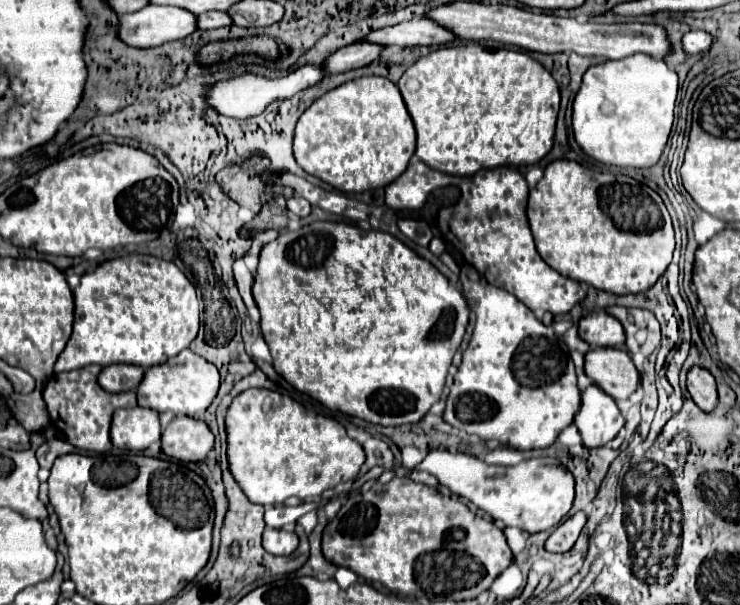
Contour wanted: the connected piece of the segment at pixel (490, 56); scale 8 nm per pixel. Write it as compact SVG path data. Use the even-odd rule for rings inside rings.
M480 43L442 47L408 67L398 81L398 89L416 127L416 155L432 169L468 177L480 169L532 165L552 149L560 89L554 77L522 51L504 47L488 49Z

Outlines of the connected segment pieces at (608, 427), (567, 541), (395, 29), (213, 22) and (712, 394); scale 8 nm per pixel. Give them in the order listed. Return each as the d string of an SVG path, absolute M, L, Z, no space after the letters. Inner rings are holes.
M590 385L582 391L582 407L574 425L578 427L586 447L598 447L616 437L616 433L624 427L624 417L608 393Z
M578 511L576 515L568 517L560 527L556 527L552 531L552 535L546 541L546 549L554 551L554 553L568 551L576 543L584 525L586 525L586 513L584 511Z
M414 17L410 21L384 27L378 31L372 31L366 41L382 43L386 47L390 45L448 45L454 43L458 37L454 37L452 31L442 27L440 23L434 23L434 19Z
M210 11L206 15L198 15L198 29L220 29L232 25L232 17L222 11Z
M692 367L688 371L688 393L704 413L712 413L714 407L718 405L716 381L702 367Z

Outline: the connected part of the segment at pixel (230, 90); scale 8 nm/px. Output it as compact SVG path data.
M304 65L300 69L296 69L294 73L286 75L286 77L278 77L278 79L266 79L266 77L258 77L258 75L244 75L244 77L232 77L226 81L216 83L210 91L208 91L208 103L220 111L222 115L228 117L236 117L236 119L246 119L250 115L258 115L264 111L264 107L268 103L272 103L274 99L280 97L290 97L306 87L312 87L316 83L320 83L324 79L324 69L322 65Z

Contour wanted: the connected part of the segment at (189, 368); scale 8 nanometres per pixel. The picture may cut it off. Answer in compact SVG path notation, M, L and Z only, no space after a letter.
M184 349L174 359L168 359L162 365L154 365L146 369L144 379L138 385L138 405L160 411L161 428L166 427L178 415L190 415L194 419L204 421L202 416L214 401L218 393L218 385L220 385L218 369L212 363L208 363L204 357L196 355L194 351Z

